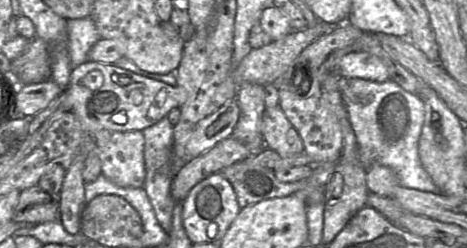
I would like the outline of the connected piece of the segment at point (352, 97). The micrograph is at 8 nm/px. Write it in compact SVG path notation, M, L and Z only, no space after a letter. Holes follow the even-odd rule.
M339 77L338 91L356 136L360 161L366 170L373 165L384 165L395 172L402 187L440 193L424 169L418 153L425 117L425 105L422 99L417 94L404 90L391 79L385 82L374 82L360 78ZM383 128L385 128L386 139Z

